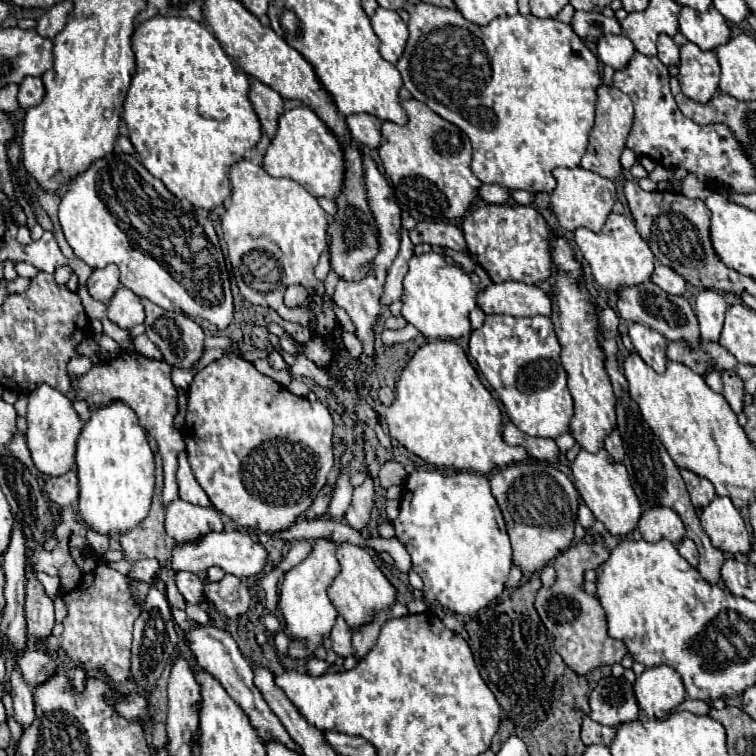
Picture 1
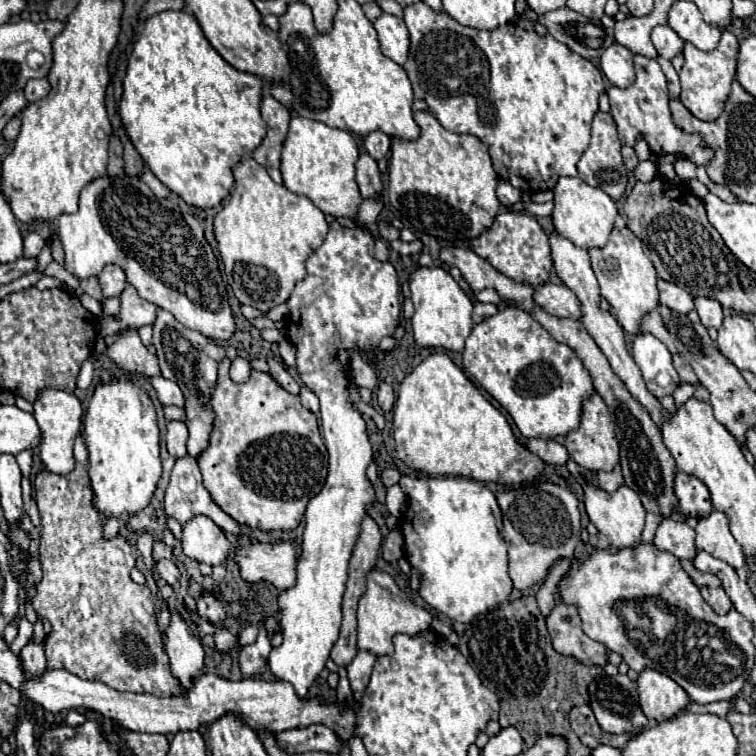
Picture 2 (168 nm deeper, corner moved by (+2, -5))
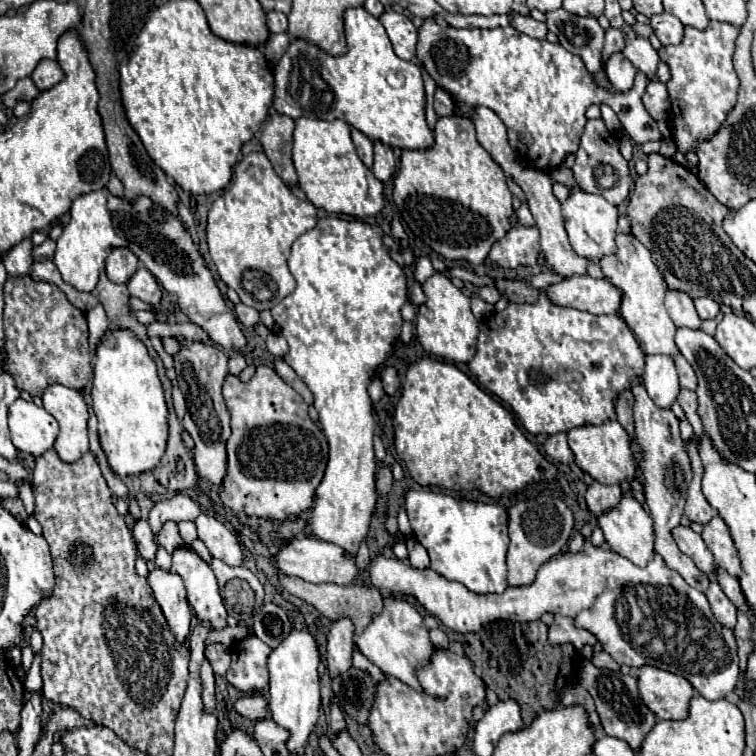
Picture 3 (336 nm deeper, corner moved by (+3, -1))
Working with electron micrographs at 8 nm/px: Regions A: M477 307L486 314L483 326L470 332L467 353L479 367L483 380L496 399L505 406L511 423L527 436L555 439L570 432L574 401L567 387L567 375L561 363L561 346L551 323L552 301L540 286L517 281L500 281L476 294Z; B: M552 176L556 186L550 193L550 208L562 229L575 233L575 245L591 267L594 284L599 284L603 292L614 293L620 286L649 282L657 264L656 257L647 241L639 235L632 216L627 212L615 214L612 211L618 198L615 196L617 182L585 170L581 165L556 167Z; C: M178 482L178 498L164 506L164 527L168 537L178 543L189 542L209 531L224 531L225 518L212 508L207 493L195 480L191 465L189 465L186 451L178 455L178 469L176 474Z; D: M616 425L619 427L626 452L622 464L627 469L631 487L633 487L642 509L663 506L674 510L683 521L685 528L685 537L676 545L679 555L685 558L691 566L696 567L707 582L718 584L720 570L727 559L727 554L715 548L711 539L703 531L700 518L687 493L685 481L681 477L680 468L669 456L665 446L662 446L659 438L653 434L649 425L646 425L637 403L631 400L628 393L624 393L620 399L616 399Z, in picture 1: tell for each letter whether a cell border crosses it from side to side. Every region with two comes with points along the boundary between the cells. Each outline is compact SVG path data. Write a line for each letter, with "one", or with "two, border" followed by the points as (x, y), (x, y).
A: two, border (486, 316), (502, 313), (515, 316), (537, 314), (548, 316)
B: two, border (612, 211), (599, 230), (594, 231), (580, 225), (573, 231)
C: two, border (178, 497), (190, 503), (211, 507)
D: two, border (685, 537), (688, 537), (696, 546), (696, 567)

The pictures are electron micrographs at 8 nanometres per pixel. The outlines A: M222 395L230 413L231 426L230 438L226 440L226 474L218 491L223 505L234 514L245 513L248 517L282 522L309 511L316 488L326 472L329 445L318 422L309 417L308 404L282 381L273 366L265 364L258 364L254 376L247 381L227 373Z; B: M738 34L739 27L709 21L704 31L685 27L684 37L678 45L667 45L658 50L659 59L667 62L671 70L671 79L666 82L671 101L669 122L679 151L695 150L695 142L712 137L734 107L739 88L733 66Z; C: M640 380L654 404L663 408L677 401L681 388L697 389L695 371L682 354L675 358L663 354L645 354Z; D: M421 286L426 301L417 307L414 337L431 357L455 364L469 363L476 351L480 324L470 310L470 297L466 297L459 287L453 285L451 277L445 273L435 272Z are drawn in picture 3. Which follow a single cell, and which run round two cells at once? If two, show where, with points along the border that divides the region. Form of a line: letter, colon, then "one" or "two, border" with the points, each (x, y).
A: one
B: one
C: two, border (674, 358), (678, 383), (681, 387)
D: one

